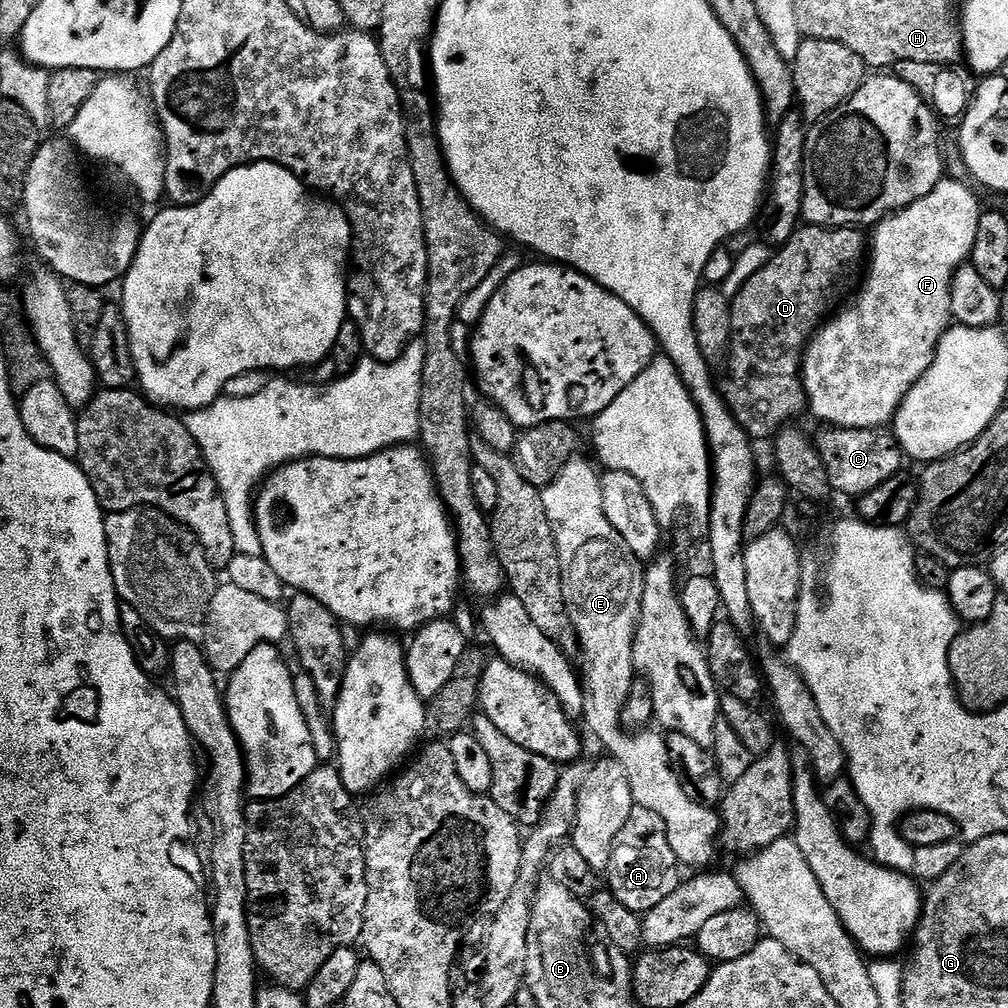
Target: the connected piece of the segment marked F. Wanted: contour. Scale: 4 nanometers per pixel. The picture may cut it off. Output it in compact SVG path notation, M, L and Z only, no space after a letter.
M960 178L940 180L926 198L875 225L873 232L876 233L870 236L868 277L864 280L864 289L849 308L842 309L836 317L833 315L804 349L802 379L804 393L808 396L807 411L813 412L821 420L821 425L877 430L891 425L909 390L926 370L930 370L936 348L953 323L952 279L959 268L969 263L974 237L978 234L982 205L964 182Z

